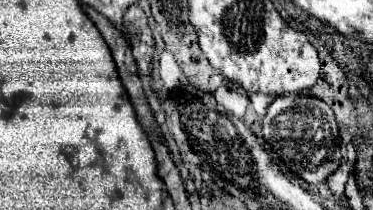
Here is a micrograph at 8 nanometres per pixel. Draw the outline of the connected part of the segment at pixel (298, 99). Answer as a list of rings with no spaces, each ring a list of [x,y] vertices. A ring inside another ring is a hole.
[[[279,95],[269,103],[261,127],[263,139],[271,147],[271,151],[275,151],[279,159],[309,185],[327,183],[327,179],[339,169],[339,127],[331,107],[325,101],[309,95]],[[303,117],[307,117],[307,123],[303,123]]]

